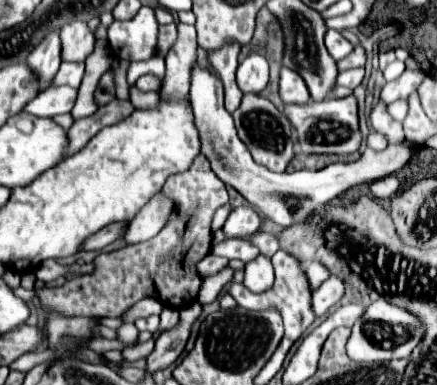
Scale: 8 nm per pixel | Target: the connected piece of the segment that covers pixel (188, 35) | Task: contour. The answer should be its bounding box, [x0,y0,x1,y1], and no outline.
[160,24,197,100]

